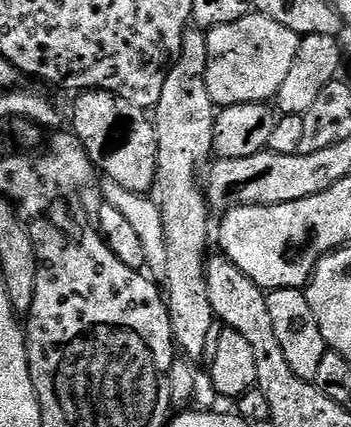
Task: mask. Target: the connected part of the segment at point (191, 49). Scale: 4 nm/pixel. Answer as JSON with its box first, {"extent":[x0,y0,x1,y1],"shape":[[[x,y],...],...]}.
{"extent":[151,28,218,360],"shape":[[[200,28],[185,31],[179,60],[175,60],[171,72],[167,72],[159,104],[151,110],[155,136],[158,138],[158,168],[151,194],[162,213],[163,240],[167,240],[167,276],[163,280],[163,294],[171,316],[173,345],[180,353],[182,350],[186,354],[182,355],[189,360],[206,357],[215,327],[205,275],[205,249],[209,246],[211,211],[202,179],[197,179],[197,169],[201,165],[204,167],[213,154],[213,133],[218,116],[207,92],[205,36],[206,31]]]}

